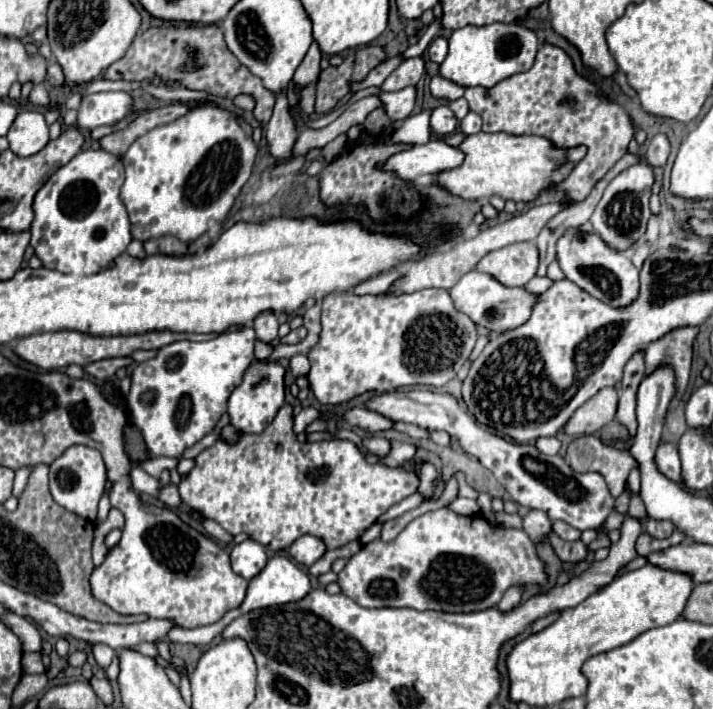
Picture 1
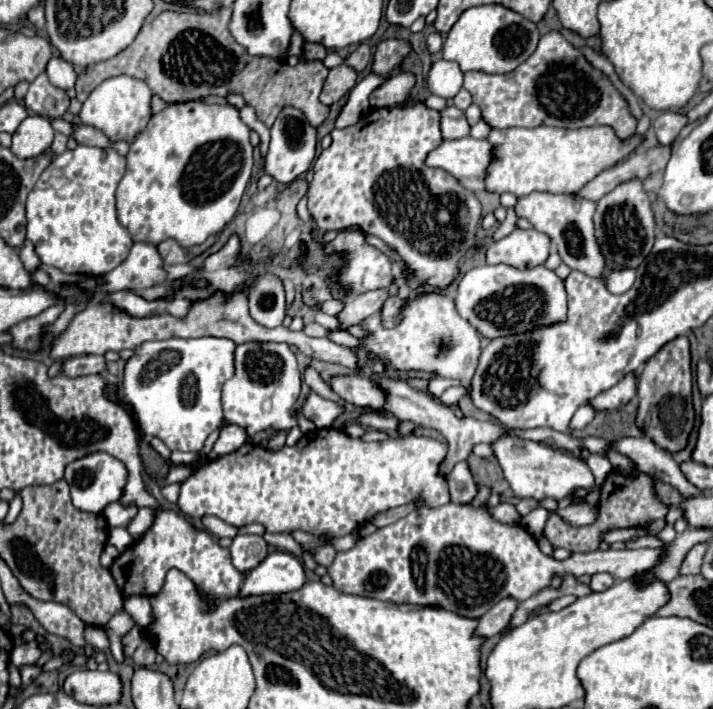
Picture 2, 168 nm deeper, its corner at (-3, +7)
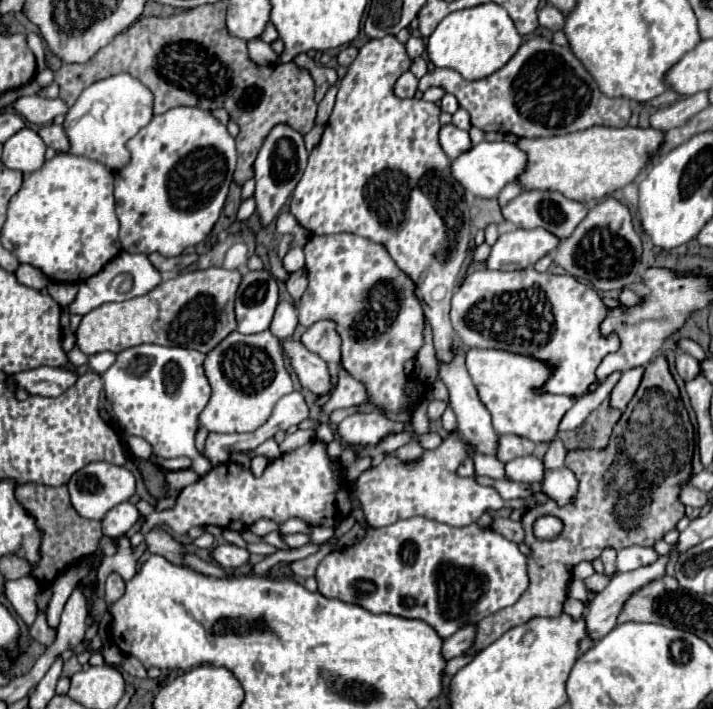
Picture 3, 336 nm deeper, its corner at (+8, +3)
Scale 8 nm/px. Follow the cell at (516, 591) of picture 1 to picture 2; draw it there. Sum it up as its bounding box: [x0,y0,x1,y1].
[476,596,518,638]

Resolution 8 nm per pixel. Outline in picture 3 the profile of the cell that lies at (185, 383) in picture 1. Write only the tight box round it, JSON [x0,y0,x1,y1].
[101,344,211,476]

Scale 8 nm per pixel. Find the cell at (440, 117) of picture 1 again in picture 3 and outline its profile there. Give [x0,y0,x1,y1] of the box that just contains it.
[439,124,471,160]

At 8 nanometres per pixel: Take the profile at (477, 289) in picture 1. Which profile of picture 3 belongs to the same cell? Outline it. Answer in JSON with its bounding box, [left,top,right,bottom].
[451,266,621,396]

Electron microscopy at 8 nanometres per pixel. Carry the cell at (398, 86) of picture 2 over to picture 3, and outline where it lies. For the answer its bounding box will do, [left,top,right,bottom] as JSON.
[395,72,419,98]

